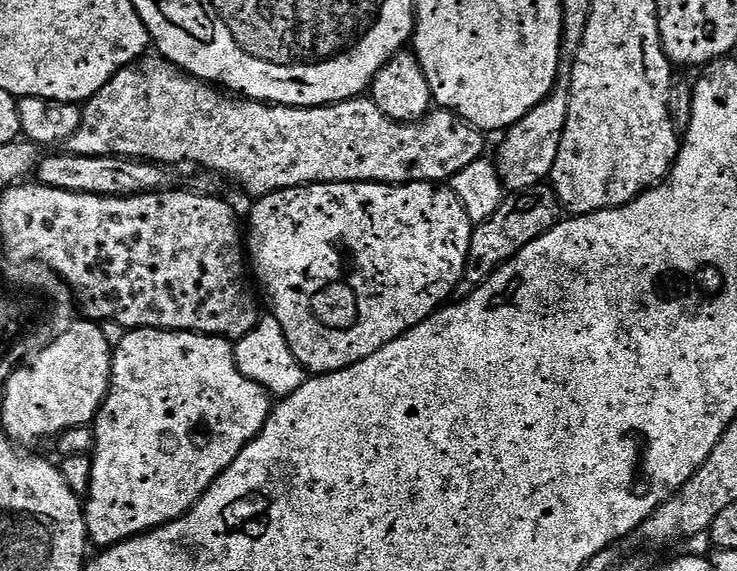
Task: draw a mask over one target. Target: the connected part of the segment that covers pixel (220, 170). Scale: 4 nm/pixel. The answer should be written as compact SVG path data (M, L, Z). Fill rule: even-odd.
M159 54L145 55L139 62L129 64L127 68L123 68L109 84L102 86L102 90L98 90L98 94L94 94L87 100L80 114L78 130L66 141L67 151L74 153L75 156L114 156L129 162L151 162L156 166L197 164L198 167L204 168L200 170L205 173L215 174L217 177L225 176L228 180L237 180L252 195L252 198L269 196L271 192L281 192L287 188L303 188L306 184L359 184L361 182L374 184L440 184L441 182L451 181L452 177L457 176L462 170L466 170L466 166L470 166L470 162L478 162L485 155L485 133L453 112L432 110L422 120L403 124L400 120L395 120L386 114L382 114L382 110L378 110L378 106L371 98L343 100L337 104L327 104L321 108L291 108L285 104L269 104L259 100L233 98L231 95L228 95L229 97L223 96L223 94L228 95L215 87L209 86L203 80L189 76L177 64L170 63L163 56Z

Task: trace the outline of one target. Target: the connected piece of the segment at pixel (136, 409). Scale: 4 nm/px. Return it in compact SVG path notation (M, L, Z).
M134 328L128 330L121 344L112 354L112 384L108 387L108 396L94 421L96 446L91 453L92 482L84 504L84 521L88 527L88 538L97 549L112 548L124 540L132 540L143 532L153 532L165 524L187 516L199 500L204 497L216 479L238 458L238 454L254 437L260 435L270 415L270 397L250 378L238 370L233 345L225 337L209 336L202 332L166 332L162 328Z

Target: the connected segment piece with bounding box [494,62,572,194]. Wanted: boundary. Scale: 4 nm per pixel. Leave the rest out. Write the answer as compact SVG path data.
M564 62L560 66L560 77L556 79L556 87L530 114L526 114L513 128L503 133L504 141L494 155L494 163L500 181L509 193L526 191L536 185L543 185L554 170L554 158L558 158L558 146L562 146L562 130L566 130L566 114L570 114L570 80L572 78L571 63Z

